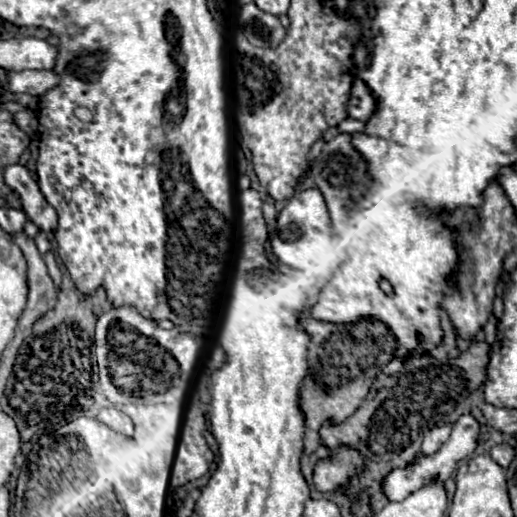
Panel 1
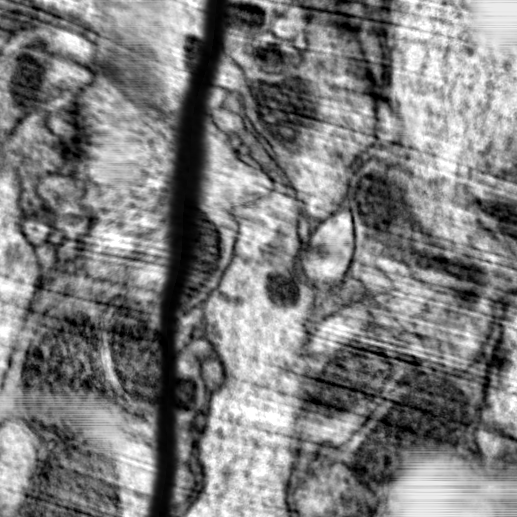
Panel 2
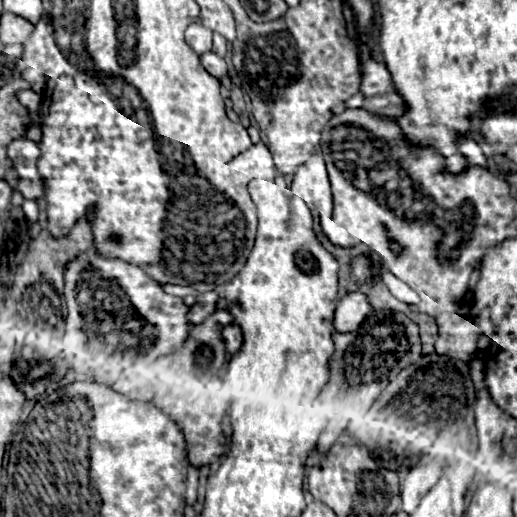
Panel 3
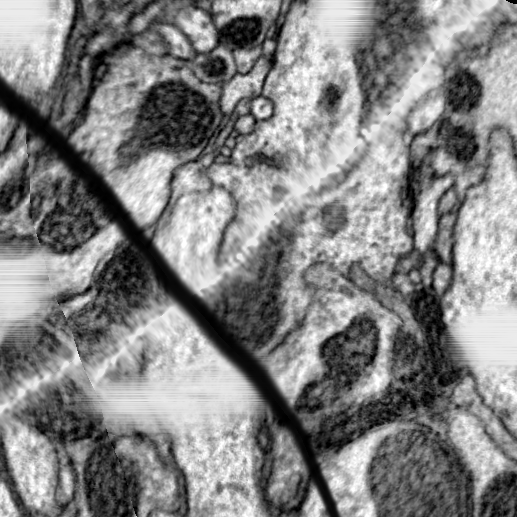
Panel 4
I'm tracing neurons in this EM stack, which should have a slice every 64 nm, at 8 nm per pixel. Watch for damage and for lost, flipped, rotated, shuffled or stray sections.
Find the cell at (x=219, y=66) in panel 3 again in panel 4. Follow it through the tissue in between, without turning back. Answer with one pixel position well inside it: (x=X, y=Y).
(x=245, y=124)

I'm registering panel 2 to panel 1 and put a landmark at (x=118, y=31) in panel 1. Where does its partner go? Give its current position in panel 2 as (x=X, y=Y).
(x=150, y=47)

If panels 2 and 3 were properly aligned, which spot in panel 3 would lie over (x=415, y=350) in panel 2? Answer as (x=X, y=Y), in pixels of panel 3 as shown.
(x=422, y=331)

